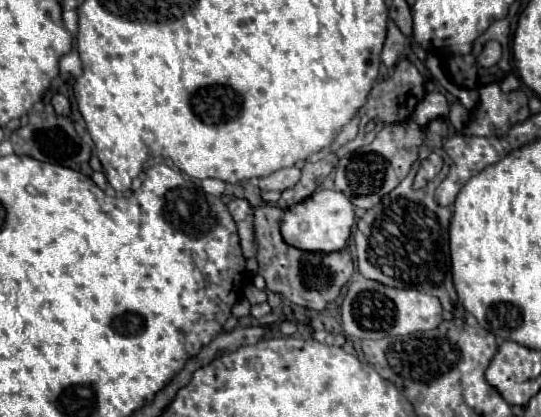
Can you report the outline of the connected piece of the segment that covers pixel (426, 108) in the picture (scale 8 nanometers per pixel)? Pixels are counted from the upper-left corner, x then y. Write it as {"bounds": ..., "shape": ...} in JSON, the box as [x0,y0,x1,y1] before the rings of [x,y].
{"bounds":[415,92,449,126],"shape":[[[429,92],[425,94],[425,98],[417,104],[415,108],[415,122],[425,126],[435,118],[447,118],[449,116],[449,100],[445,98],[445,94]]]}

